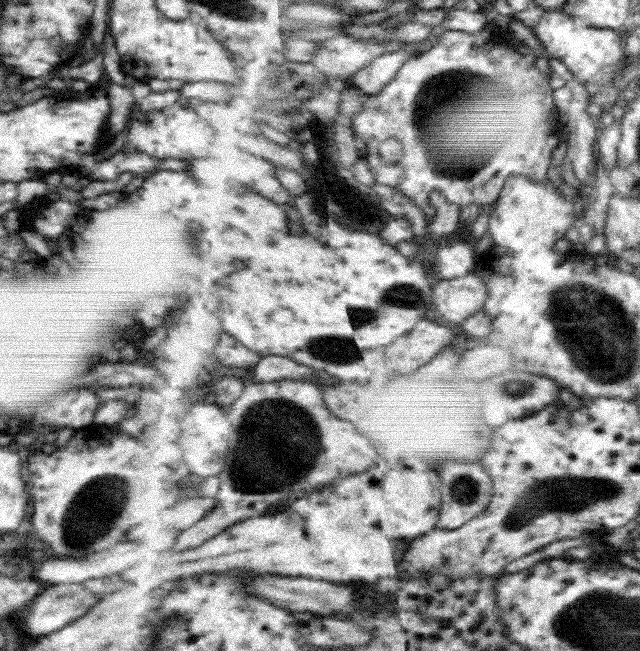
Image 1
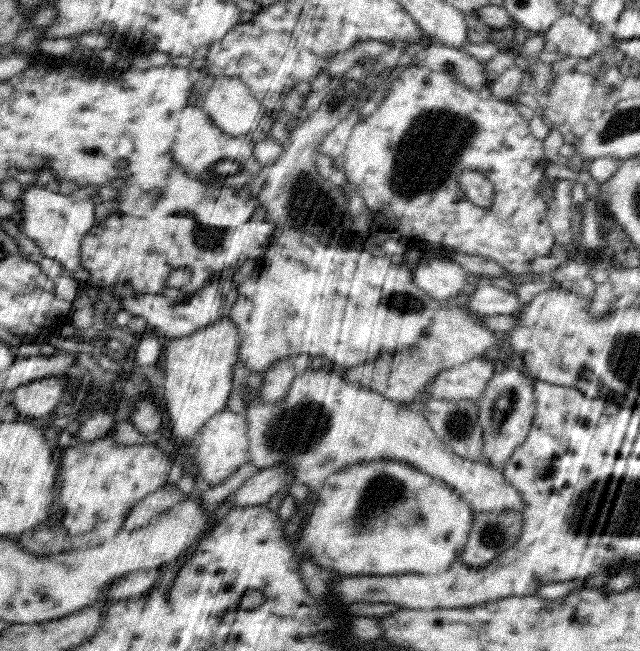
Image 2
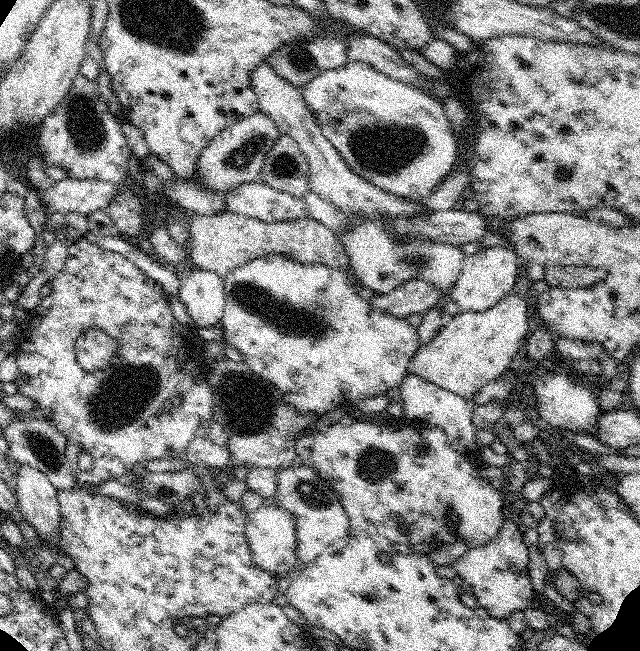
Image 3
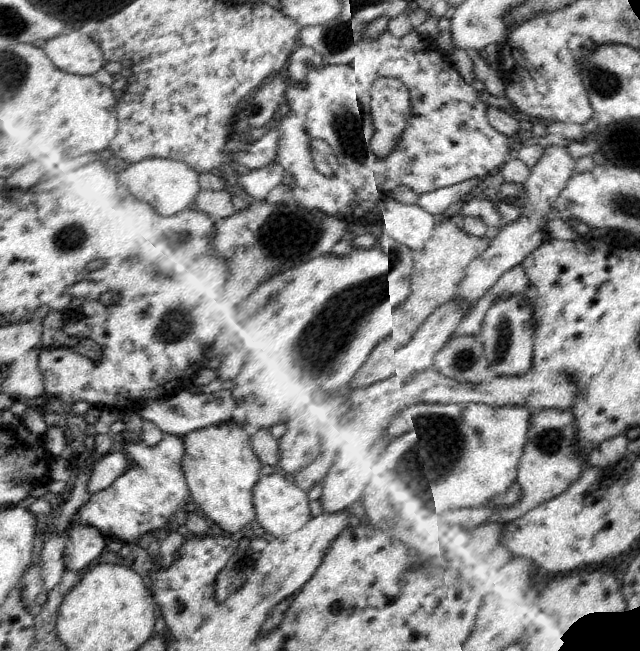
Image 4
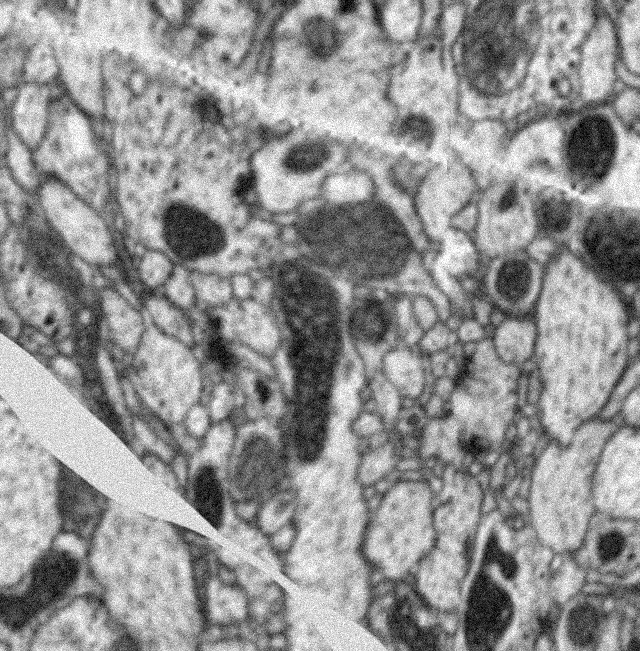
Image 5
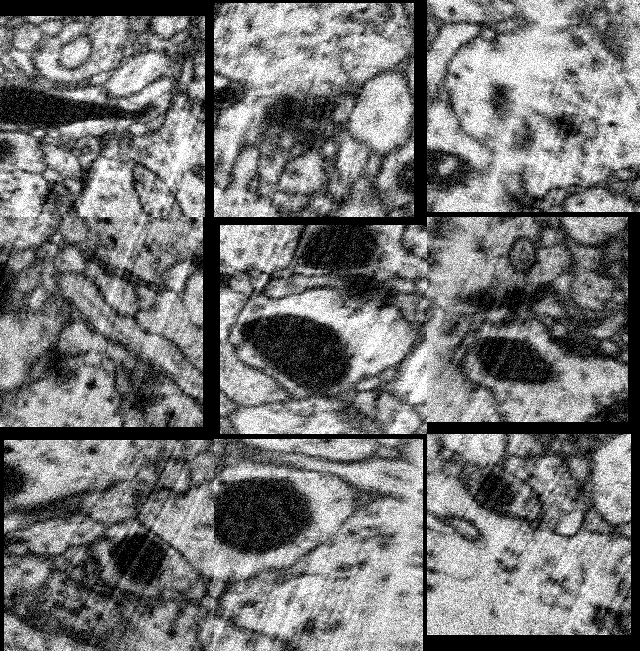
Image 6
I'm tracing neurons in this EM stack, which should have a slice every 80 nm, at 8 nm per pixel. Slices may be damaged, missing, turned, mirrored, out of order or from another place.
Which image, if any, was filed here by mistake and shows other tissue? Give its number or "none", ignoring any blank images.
5

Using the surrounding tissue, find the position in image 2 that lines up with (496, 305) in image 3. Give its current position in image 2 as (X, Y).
(202, 434)

